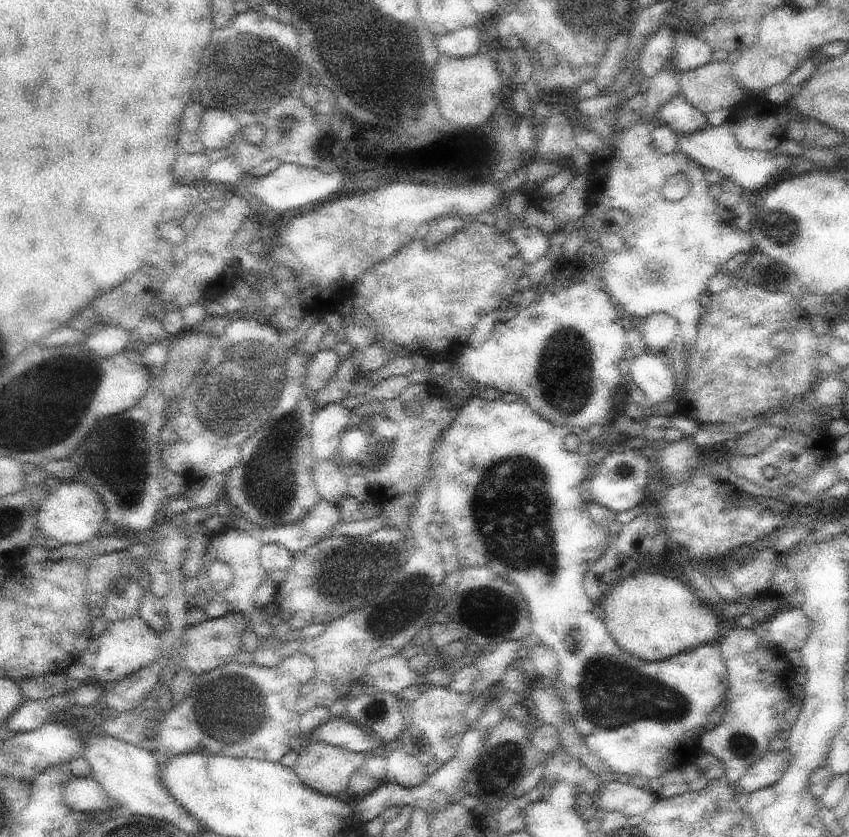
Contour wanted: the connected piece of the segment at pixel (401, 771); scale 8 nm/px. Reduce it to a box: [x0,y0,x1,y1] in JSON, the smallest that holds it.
[384,744,435,787]

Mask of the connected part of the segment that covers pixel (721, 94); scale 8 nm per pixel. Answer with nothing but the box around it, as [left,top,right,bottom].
[679,61,740,115]

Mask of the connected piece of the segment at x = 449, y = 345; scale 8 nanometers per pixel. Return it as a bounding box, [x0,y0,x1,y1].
[350,220,527,364]

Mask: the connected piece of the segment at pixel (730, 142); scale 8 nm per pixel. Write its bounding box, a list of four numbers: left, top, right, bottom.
[677,121,790,198]

